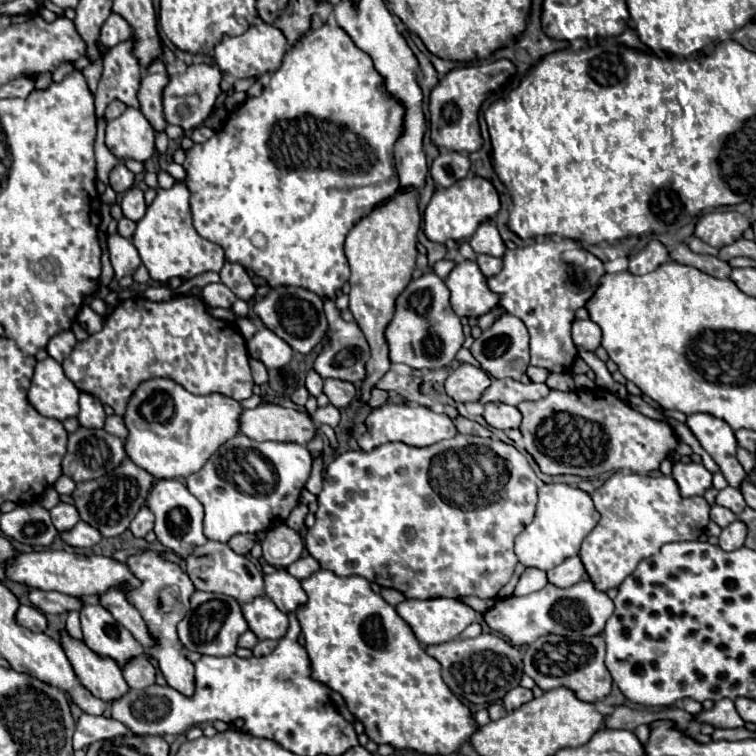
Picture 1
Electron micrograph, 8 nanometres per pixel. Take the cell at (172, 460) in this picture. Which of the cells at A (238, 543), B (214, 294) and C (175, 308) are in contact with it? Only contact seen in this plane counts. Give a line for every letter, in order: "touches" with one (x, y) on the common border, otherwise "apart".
A: apart
B: apart
C: touches (182, 386)

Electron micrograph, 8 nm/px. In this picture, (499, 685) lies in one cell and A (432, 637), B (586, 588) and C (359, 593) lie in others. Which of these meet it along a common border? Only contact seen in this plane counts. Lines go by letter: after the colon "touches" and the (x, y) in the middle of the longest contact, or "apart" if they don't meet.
A: touches (441, 642)
B: touches (506, 640)
C: touches (441, 673)

